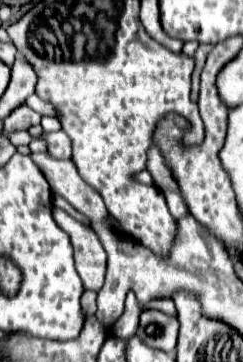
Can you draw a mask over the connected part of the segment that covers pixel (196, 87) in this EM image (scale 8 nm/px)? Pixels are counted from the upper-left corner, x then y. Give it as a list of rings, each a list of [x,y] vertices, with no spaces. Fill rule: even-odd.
[[[200,44],[194,54],[195,67],[191,77],[191,96],[199,96],[200,91],[200,74],[205,65],[206,58],[213,49],[211,44]]]

